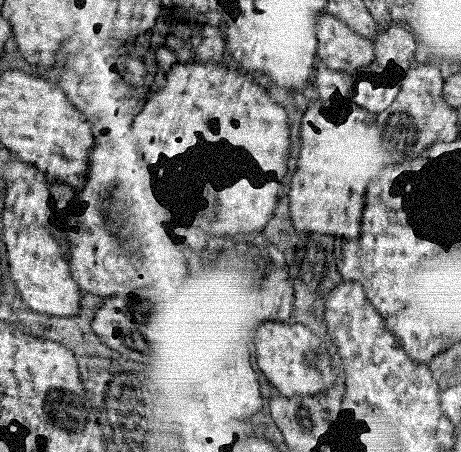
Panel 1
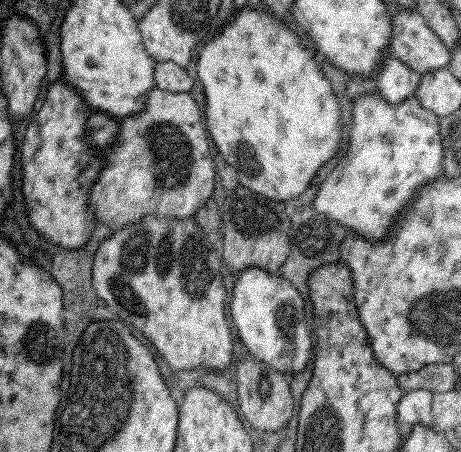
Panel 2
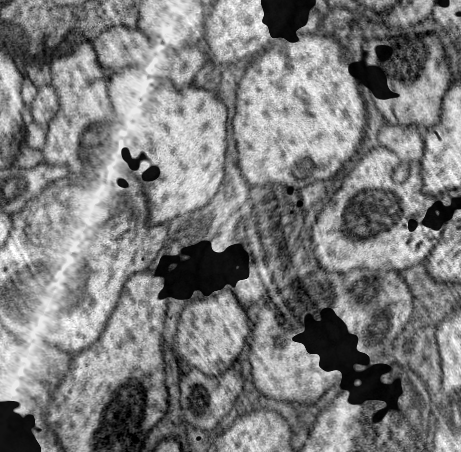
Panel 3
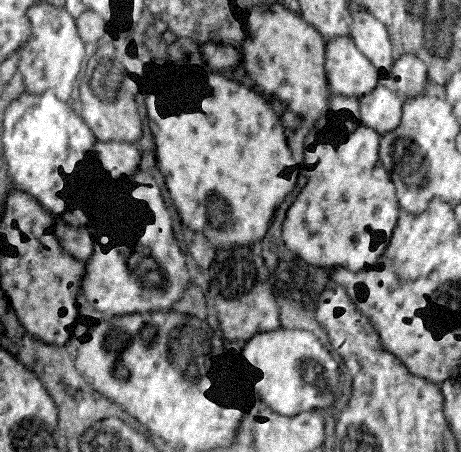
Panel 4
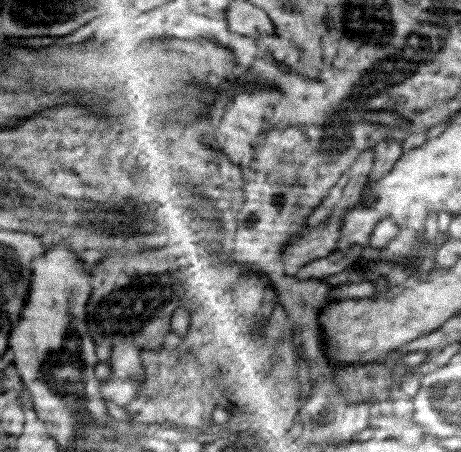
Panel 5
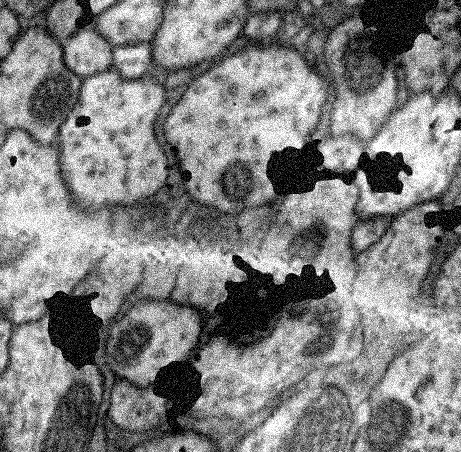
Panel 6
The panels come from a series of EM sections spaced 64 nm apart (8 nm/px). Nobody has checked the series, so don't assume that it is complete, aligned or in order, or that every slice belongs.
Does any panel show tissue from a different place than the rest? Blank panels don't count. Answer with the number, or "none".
5

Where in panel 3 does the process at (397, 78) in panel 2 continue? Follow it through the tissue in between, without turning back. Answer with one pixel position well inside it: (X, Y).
(180, 69)

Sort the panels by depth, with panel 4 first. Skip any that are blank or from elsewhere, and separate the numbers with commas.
4, 6, 2, 1, 3

